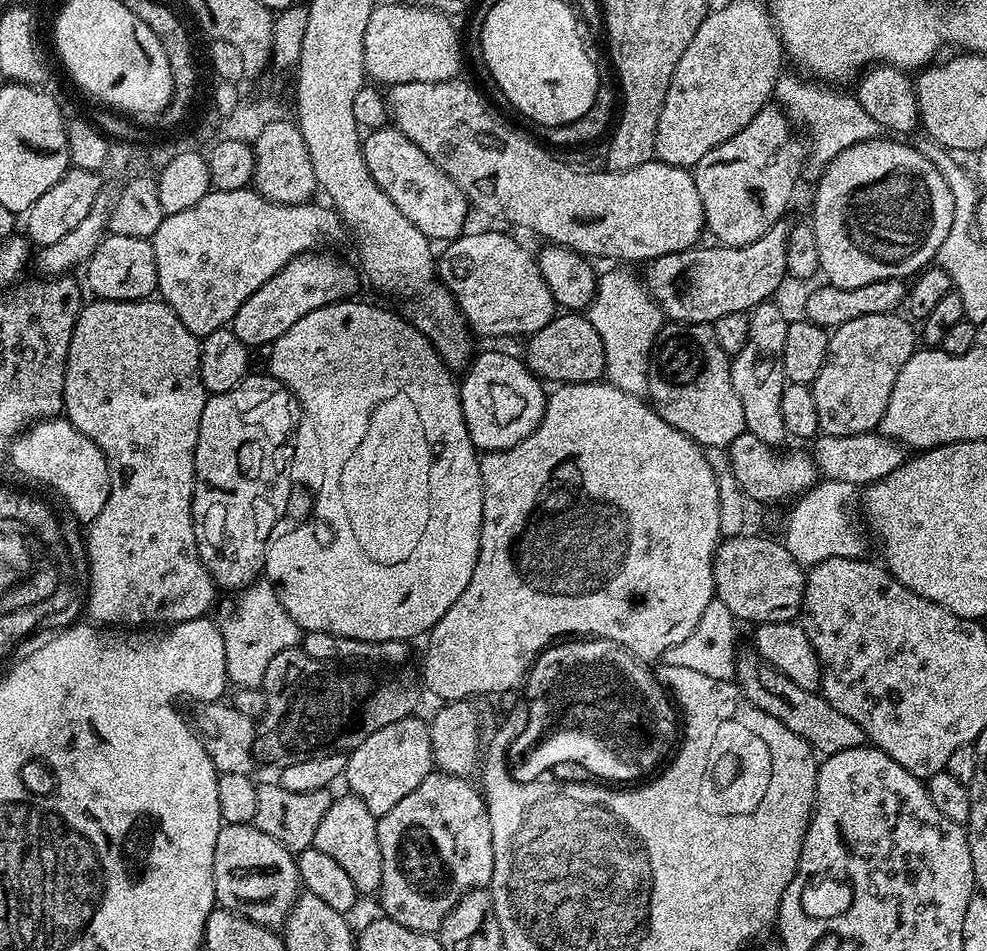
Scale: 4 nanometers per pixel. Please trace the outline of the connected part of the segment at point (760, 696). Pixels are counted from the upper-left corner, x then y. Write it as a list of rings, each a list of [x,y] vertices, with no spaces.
[[[754,650],[742,651],[735,657],[735,683],[747,703],[753,704],[758,710],[770,714],[770,718],[778,718],[782,726],[794,730],[794,734],[801,736],[812,747],[813,752],[821,757],[833,756],[842,750],[854,750],[859,744],[865,743],[864,731],[846,714],[834,710],[830,702],[825,700],[820,692],[802,690],[802,686],[790,682],[786,674],[782,674],[774,666],[764,662],[764,659]]]

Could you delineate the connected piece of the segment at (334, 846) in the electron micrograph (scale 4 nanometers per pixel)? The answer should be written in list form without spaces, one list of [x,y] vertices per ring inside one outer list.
[[[351,794],[337,795],[333,799],[330,810],[326,810],[326,818],[318,822],[318,830],[314,834],[313,848],[322,850],[329,858],[334,858],[346,874],[350,874],[350,882],[354,882],[357,893],[379,893],[382,882],[382,850],[376,841],[377,817],[366,810],[364,803]]]

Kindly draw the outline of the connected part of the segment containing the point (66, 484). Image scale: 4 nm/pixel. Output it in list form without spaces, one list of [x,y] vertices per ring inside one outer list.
[[[66,418],[41,420],[21,432],[12,441],[11,460],[22,475],[53,488],[68,503],[72,516],[81,525],[91,524],[98,514],[102,514],[102,506],[106,506],[110,494],[108,463],[100,447]]]

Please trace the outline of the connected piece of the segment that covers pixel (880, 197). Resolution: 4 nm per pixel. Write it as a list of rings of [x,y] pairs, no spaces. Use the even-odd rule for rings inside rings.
[[[888,138],[884,140],[863,140],[838,154],[828,163],[827,168],[820,174],[819,180],[815,181],[816,193],[812,196],[812,217],[810,223],[814,230],[814,242],[818,242],[818,262],[820,272],[825,276],[827,283],[833,288],[857,288],[858,286],[870,286],[870,282],[879,280],[898,280],[901,278],[912,278],[921,270],[929,267],[936,259],[936,251],[942,246],[946,234],[950,234],[950,226],[954,222],[954,197],[950,194],[950,186],[946,186],[946,178],[942,178],[939,170],[928,161],[919,150],[909,144],[899,144],[899,139]]]

